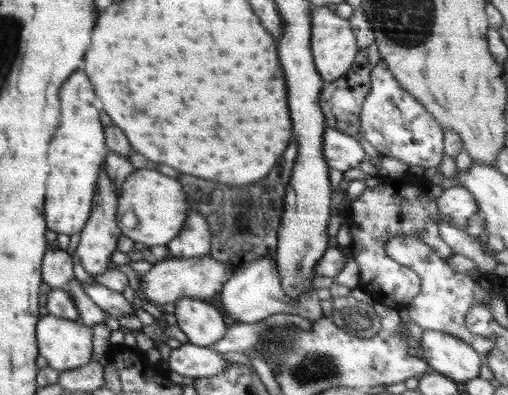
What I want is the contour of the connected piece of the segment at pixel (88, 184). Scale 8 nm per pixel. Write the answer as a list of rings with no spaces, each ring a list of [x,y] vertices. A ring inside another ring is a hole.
[[[82,68],[62,84],[60,103],[60,123],[49,142],[51,174],[46,182],[45,218],[49,230],[70,235],[81,232],[89,218],[99,171],[105,160],[105,138],[97,110],[99,100]]]

